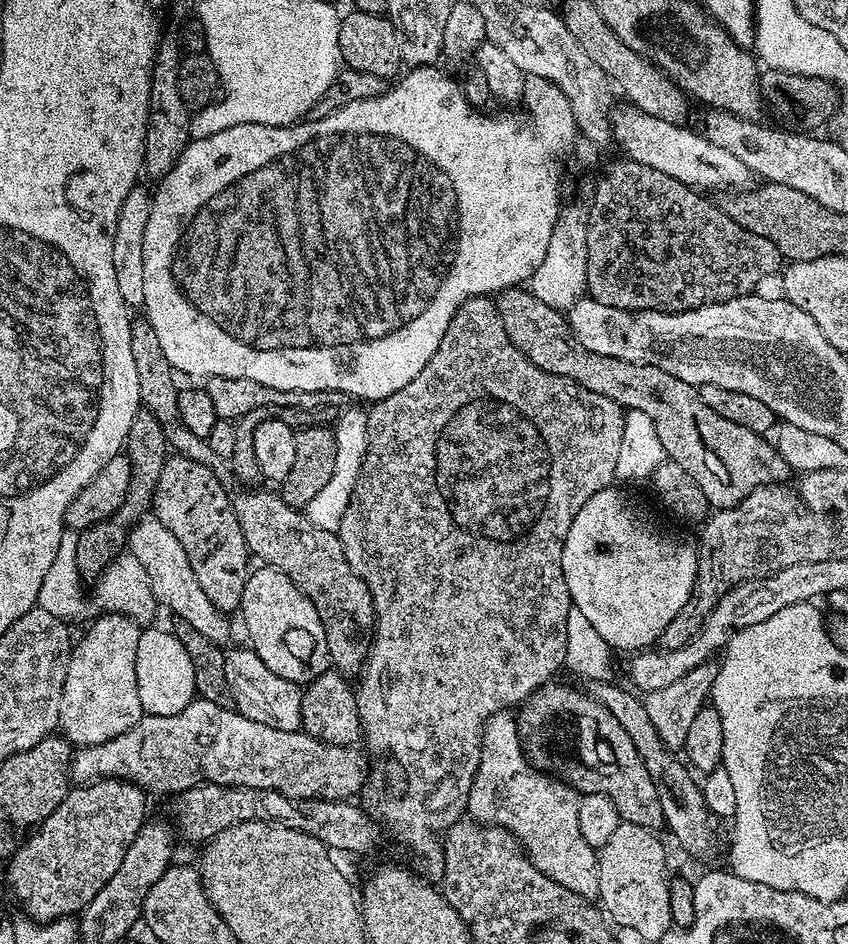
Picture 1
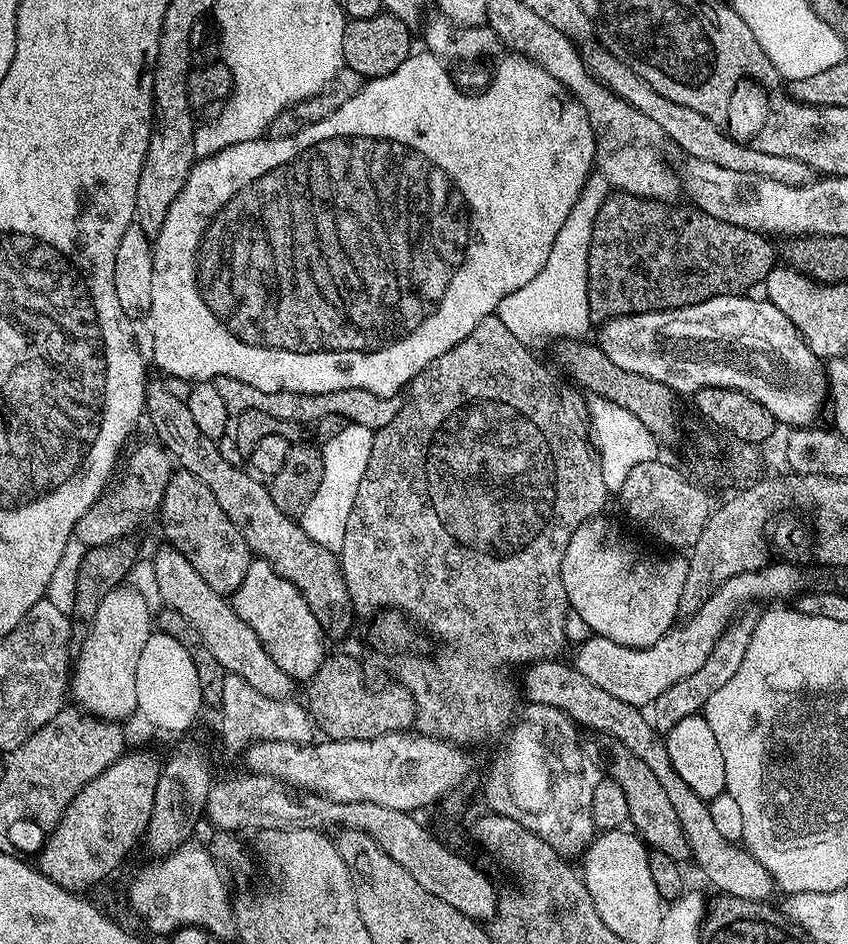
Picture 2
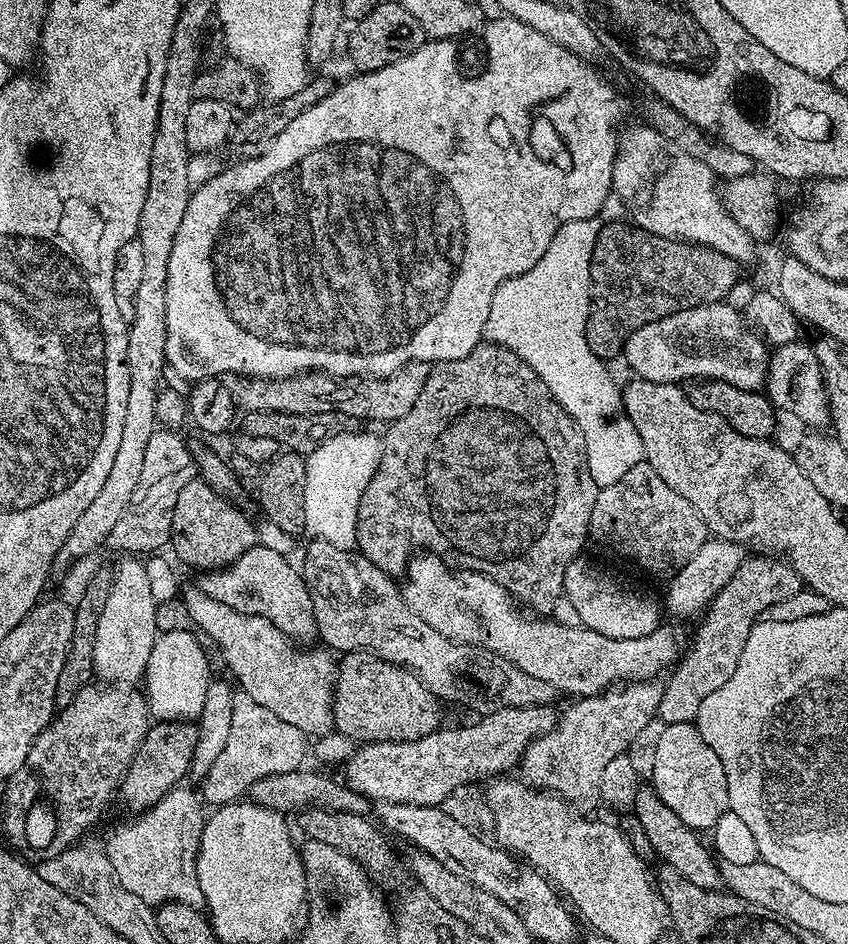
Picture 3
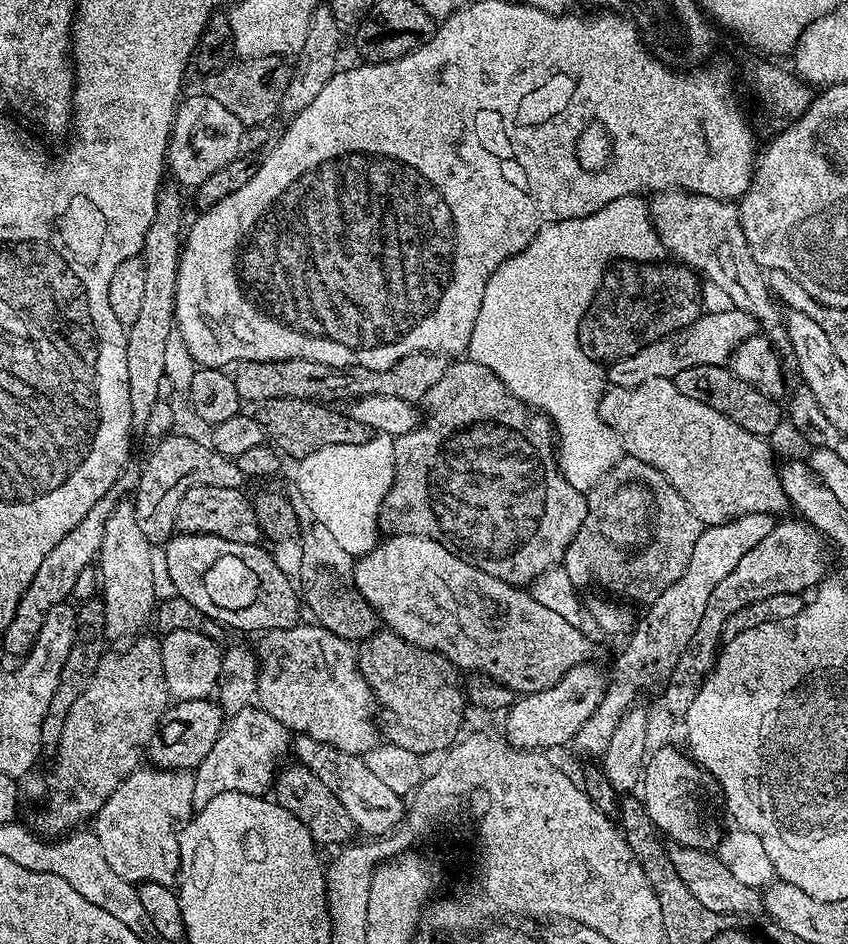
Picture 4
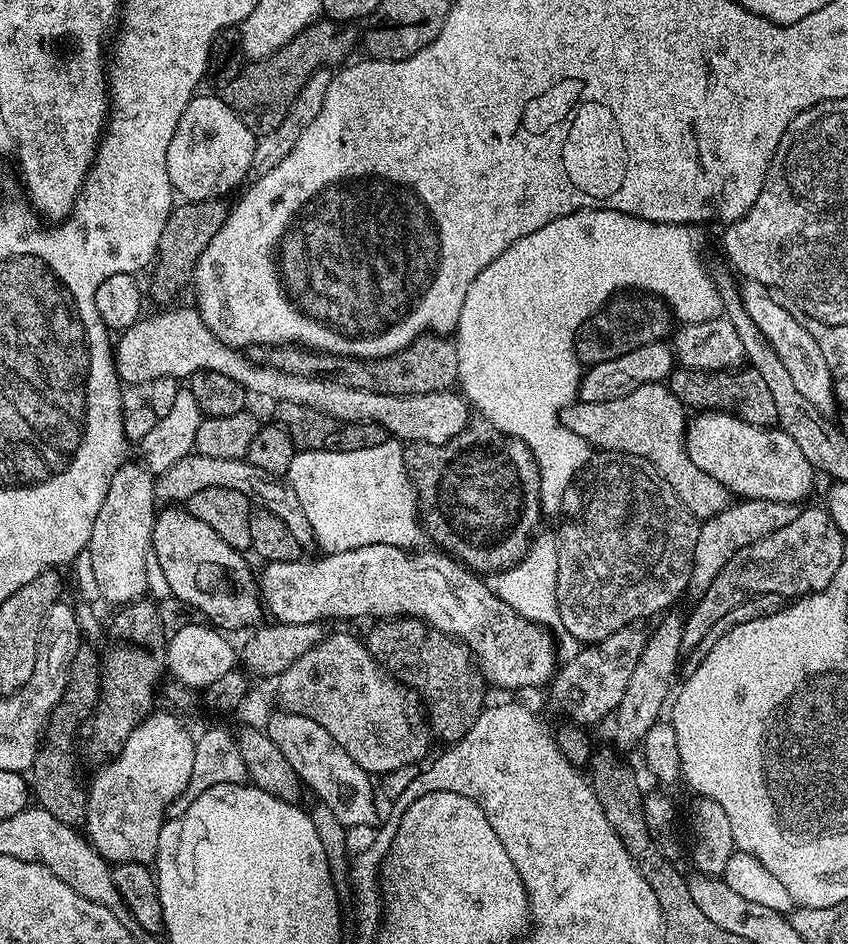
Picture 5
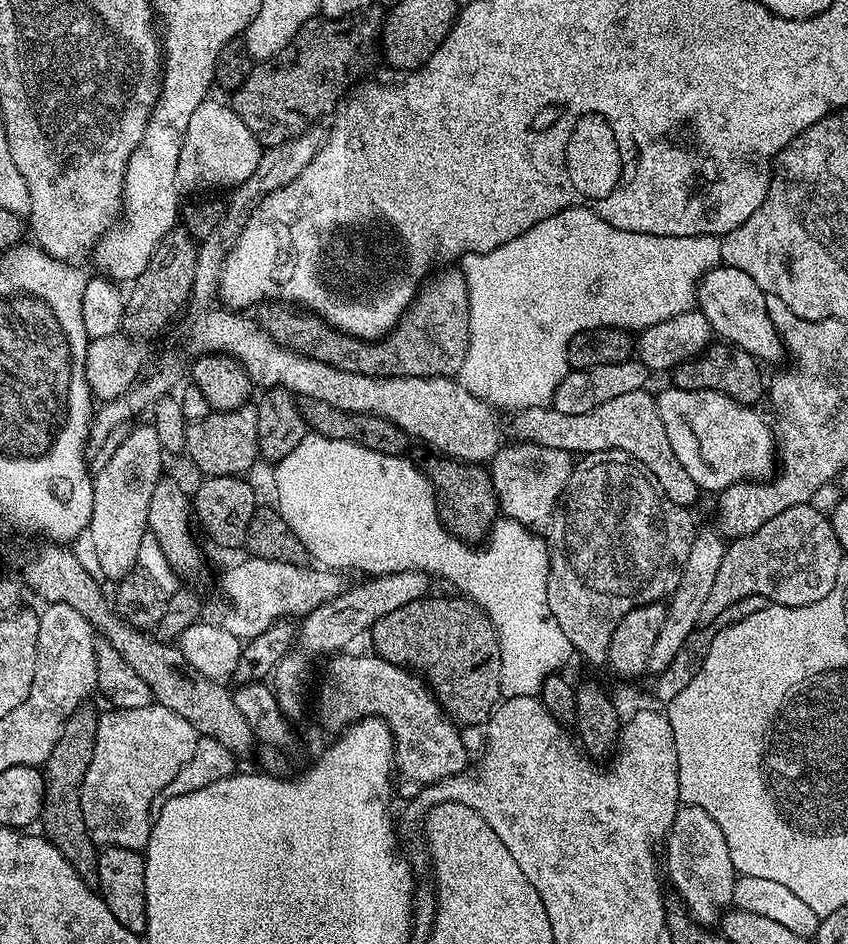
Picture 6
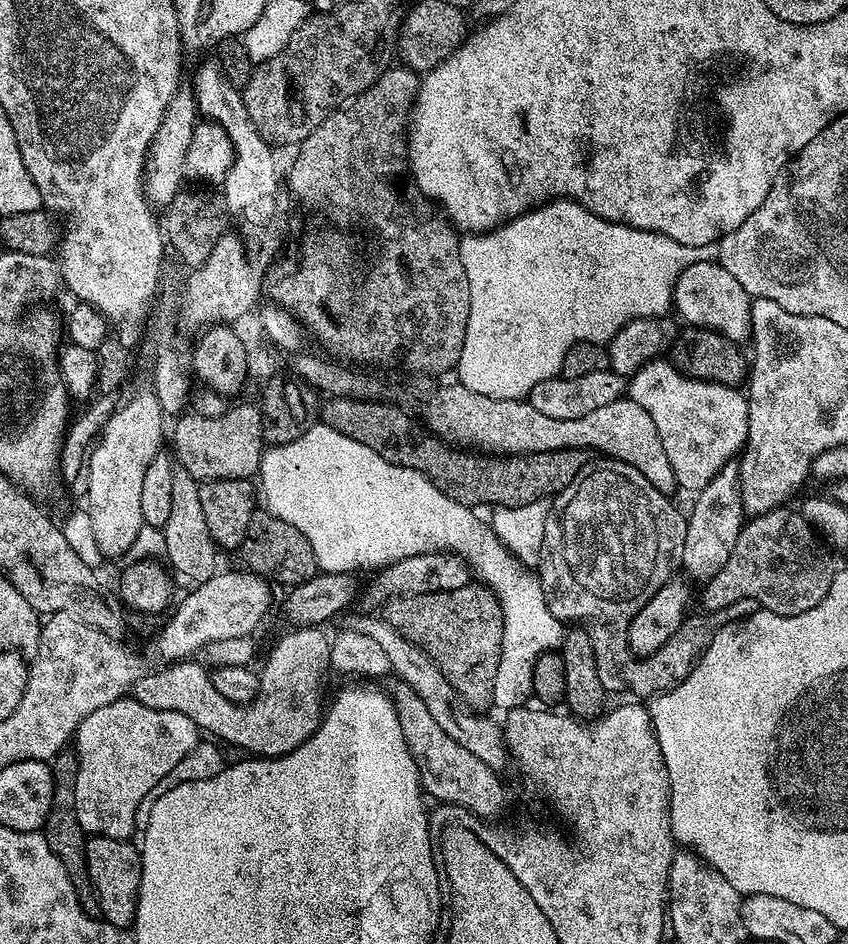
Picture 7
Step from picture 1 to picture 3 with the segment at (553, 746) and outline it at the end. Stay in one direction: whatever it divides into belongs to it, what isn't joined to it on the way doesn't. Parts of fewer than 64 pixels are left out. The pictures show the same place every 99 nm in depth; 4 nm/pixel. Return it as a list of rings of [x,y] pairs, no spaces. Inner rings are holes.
[[[651,786],[641,787],[640,792],[636,795],[636,807],[634,809],[638,820],[642,822],[642,827],[646,830],[646,837],[650,838],[650,844],[655,852],[655,859],[663,862],[667,867],[678,870],[686,882],[694,882],[694,886],[702,886],[713,890],[721,887],[720,864],[717,857],[710,851],[707,843],[700,844],[697,829],[686,826],[666,802],[656,793],[655,788]]]

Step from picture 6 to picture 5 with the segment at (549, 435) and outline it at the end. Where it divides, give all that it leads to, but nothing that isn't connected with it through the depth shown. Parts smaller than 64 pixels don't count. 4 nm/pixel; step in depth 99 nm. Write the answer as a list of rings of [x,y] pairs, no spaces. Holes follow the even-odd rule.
[[[667,383],[638,386],[638,390],[630,390],[630,394],[626,394],[626,398],[614,398],[614,402],[586,402],[585,404],[573,402],[564,409],[562,424],[569,432],[578,434],[578,438],[585,440],[593,449],[606,452],[625,452],[631,456],[642,458],[670,485],[676,497],[682,502],[682,506],[686,506],[689,514],[701,522],[718,514],[730,503],[728,488],[722,486],[722,482],[710,478],[710,474],[698,470],[698,466],[694,466],[694,462],[690,462],[686,447],[686,409],[678,402],[678,398],[674,398]]]

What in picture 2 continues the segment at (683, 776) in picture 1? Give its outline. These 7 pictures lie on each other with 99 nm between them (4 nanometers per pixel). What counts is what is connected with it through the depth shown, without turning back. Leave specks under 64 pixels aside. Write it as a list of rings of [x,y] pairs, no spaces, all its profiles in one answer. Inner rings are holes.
[[[553,658],[550,660],[539,660],[536,664],[527,665],[523,669],[523,699],[530,704],[554,706],[554,710],[565,712],[570,719],[576,721],[581,729],[593,728],[594,731],[601,732],[602,735],[616,740],[612,742],[615,742],[619,747],[630,750],[638,758],[642,758],[642,762],[646,762],[646,766],[650,766],[650,774],[654,774],[654,778],[658,778],[658,783],[662,785],[662,790],[666,790],[666,795],[670,798],[671,805],[674,806],[674,814],[678,814],[678,822],[682,824],[682,834],[686,834],[686,842],[690,842],[690,850],[692,851],[691,863],[700,867],[701,874],[716,887],[715,891],[734,898],[746,898],[747,900],[759,900],[761,902],[771,901],[773,899],[771,897],[772,892],[775,893],[777,891],[776,883],[772,881],[772,875],[748,853],[747,848],[739,843],[722,838],[722,834],[716,829],[716,825],[711,818],[710,810],[708,809],[709,801],[698,798],[698,794],[694,794],[694,790],[690,790],[690,786],[686,786],[686,782],[682,782],[678,778],[678,774],[670,762],[670,754],[666,750],[661,733],[656,731],[653,721],[645,713],[644,717],[640,713],[643,711],[637,705],[630,702],[622,702],[622,698],[614,698],[614,694],[606,694],[606,690],[601,690],[598,686],[594,686],[594,682],[590,682],[590,678],[582,678],[582,674],[574,666],[571,666],[569,663],[568,665],[563,664],[562,661],[563,659]]]

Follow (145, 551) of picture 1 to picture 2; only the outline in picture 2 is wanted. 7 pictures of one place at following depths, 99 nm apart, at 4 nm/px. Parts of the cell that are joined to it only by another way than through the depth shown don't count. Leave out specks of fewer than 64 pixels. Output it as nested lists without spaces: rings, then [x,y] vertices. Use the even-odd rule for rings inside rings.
[[[164,546],[152,560],[154,574],[158,577],[158,586],[162,589],[162,598],[167,607],[178,610],[194,630],[198,630],[200,640],[218,658],[225,673],[242,678],[258,690],[258,694],[266,694],[275,700],[287,700],[293,695],[294,682],[282,670],[278,670],[278,662],[266,654],[258,634],[238,618],[235,608],[225,597],[219,596],[210,585],[202,579],[202,574],[182,558],[180,551],[171,546]]]

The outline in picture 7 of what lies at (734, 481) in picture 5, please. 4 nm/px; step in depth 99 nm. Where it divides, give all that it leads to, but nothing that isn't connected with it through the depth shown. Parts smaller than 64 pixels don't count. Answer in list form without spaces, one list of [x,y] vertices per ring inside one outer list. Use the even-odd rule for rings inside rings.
[[[657,358],[631,375],[626,392],[630,399],[646,410],[646,414],[650,414],[650,418],[654,418],[658,438],[662,438],[662,446],[666,450],[666,458],[670,458],[676,483],[689,494],[702,491],[724,464],[735,461],[741,455],[748,443],[748,398],[739,387],[713,380],[699,380],[677,370],[671,359]]]

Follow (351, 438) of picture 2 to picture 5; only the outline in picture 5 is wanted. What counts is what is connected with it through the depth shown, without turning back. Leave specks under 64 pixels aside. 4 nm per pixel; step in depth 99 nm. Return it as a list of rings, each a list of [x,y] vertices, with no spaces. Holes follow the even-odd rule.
[[[390,438],[382,442],[382,446],[370,446],[370,450],[350,450],[349,452],[301,452],[297,451],[294,462],[290,462],[290,470],[286,477],[292,485],[294,494],[298,494],[298,502],[306,512],[306,518],[312,527],[312,539],[317,545],[324,547],[325,553],[345,552],[362,546],[385,544],[416,550],[421,547],[420,539],[426,533],[418,515],[416,485],[408,477],[404,465],[405,445],[401,441]]]

